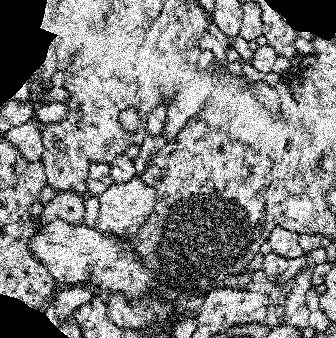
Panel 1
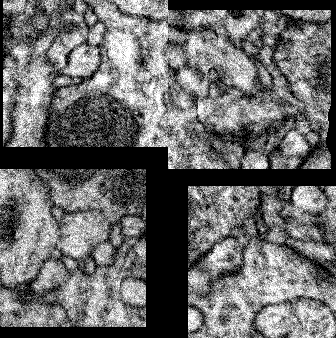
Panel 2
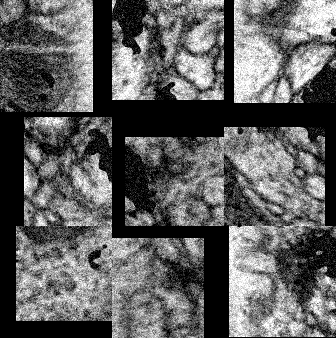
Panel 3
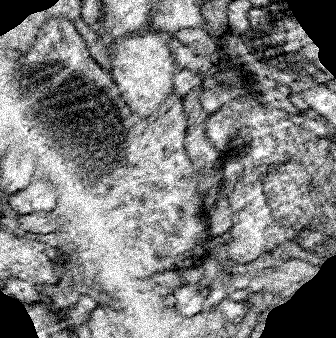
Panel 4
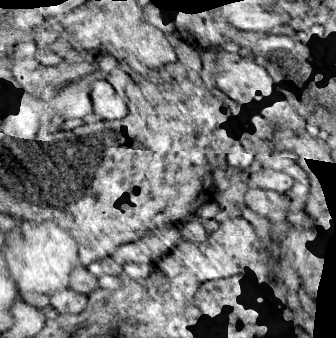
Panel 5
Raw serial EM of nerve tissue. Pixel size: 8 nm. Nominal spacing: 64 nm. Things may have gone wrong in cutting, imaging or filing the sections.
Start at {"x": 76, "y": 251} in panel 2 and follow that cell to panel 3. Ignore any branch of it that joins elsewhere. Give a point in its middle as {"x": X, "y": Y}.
{"x": 251, "y": 65}

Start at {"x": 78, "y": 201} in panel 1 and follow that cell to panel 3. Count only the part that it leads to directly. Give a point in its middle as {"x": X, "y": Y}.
{"x": 311, "y": 60}

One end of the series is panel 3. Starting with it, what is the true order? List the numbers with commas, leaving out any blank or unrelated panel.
3, 4, 5, 1, 2

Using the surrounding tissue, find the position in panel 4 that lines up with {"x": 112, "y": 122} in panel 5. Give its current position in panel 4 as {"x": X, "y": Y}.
{"x": 55, "y": 188}

